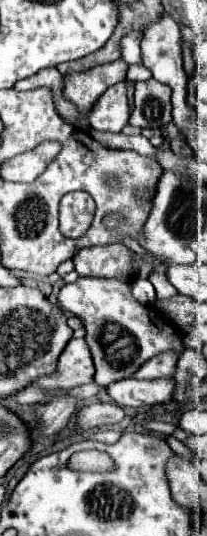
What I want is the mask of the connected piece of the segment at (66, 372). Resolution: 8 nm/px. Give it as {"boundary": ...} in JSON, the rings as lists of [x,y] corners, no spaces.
{"boundary":[[[71,339],[63,349],[55,373],[43,375],[31,381],[33,387],[41,387],[43,391],[69,391],[73,387],[91,383],[95,375],[93,357],[85,339]]]}

